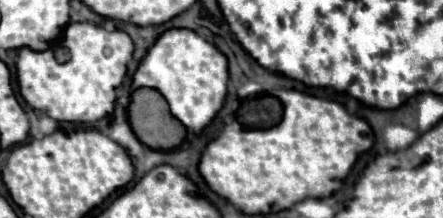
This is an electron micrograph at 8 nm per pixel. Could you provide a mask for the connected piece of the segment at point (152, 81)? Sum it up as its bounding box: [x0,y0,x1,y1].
[132,28,228,132]

